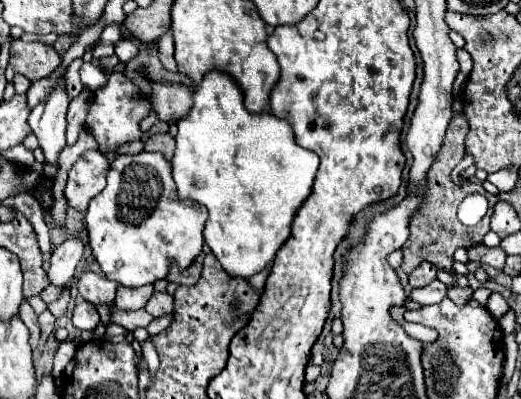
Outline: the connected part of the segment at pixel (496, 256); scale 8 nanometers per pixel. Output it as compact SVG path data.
M477 245L467 251L469 261L485 263L485 265L491 265L499 271L503 271L505 267L505 253L497 247L487 247L487 245Z

